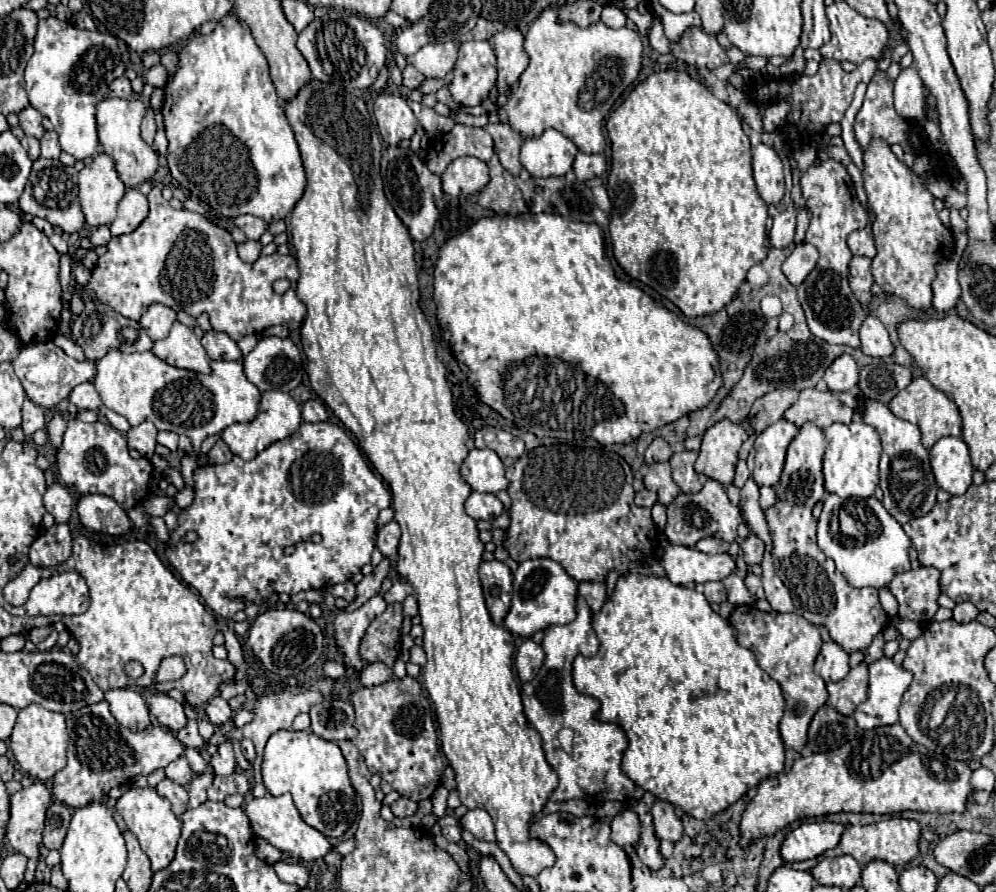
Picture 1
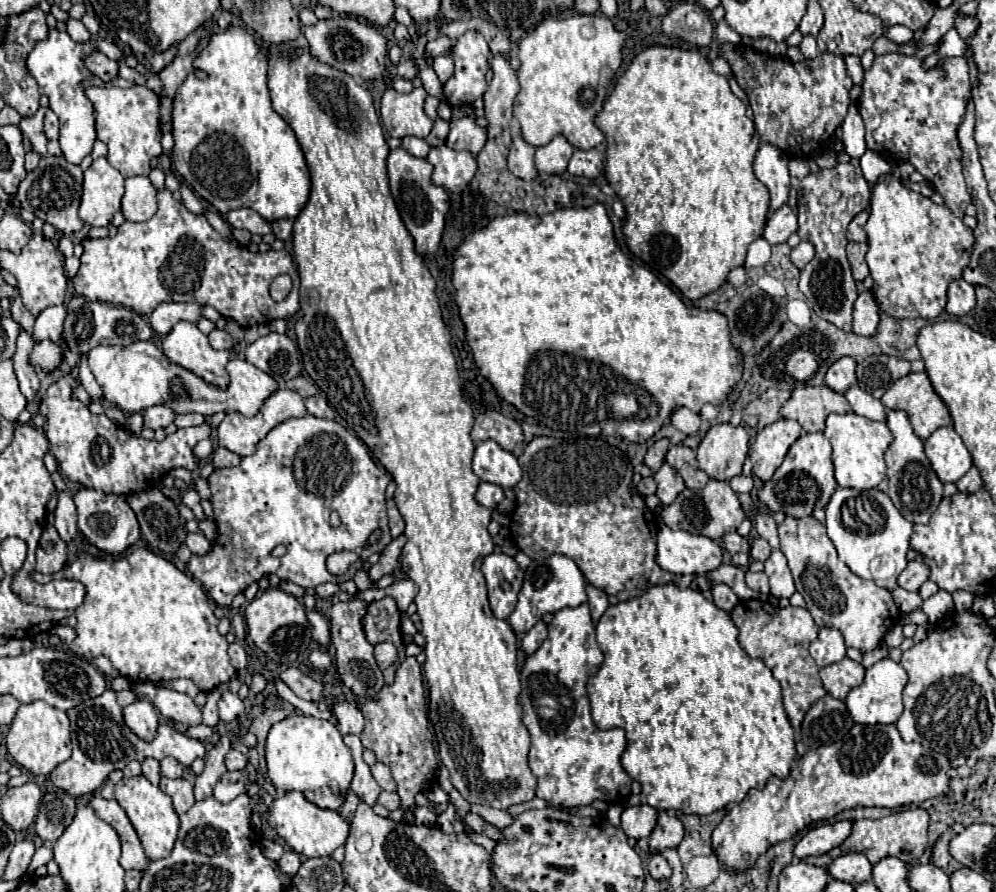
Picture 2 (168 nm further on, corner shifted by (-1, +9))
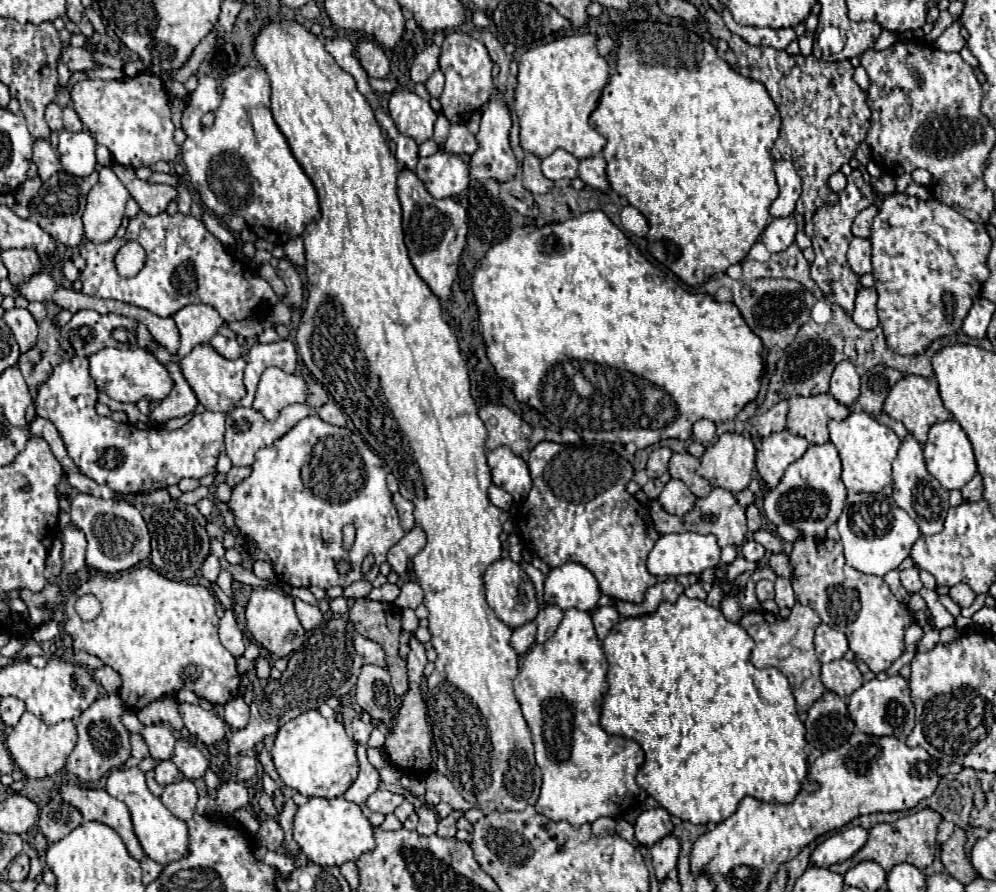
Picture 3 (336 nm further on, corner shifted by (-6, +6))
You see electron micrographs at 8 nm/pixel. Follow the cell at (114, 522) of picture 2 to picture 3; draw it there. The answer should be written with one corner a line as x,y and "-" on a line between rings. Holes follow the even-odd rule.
77,494
71,500
71,524
87,538
87,566
103,574
117,574
149,558
151,538
137,506
123,500
103,500
89,494

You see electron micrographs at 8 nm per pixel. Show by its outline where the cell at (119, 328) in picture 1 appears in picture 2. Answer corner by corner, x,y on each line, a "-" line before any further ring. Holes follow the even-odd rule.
86,301
80,309
76,309
68,315
62,337
70,351
88,353
98,345
130,345
134,341
148,341
152,337
152,333
154,331
150,327
150,323
142,315
134,313
132,309
108,305
102,301

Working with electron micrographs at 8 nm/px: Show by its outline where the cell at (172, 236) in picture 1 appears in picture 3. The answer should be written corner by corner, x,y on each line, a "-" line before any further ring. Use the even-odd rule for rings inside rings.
139,210
139,214
129,220
123,238
113,238
103,244
93,244
85,240
79,246
79,250
87,262
87,268
81,272
83,294
97,296
103,300
119,300
125,304
133,304
157,316
173,316
183,306
195,302
225,302
225,322
235,322
255,316
257,314
255,310
263,302
265,304
269,302
269,306
273,306
277,300
283,300
293,308
299,308
303,302
303,284
295,266
289,260
283,258
277,264
277,274
287,284
287,296
279,298
271,290
267,280
259,278
245,264
235,260
223,248
223,244
203,226
203,222
193,216
183,216
183,214
169,216
167,212
149,216
143,210
-
127,240
137,240
147,252
147,262
135,278
119,276
113,264
117,250

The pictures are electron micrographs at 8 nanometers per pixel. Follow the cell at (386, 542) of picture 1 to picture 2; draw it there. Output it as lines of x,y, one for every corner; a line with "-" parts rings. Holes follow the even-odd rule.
392,499
388,501
388,519
390,519
390,535
392,535
392,539
396,539
398,535
404,533
404,519
398,513
396,503

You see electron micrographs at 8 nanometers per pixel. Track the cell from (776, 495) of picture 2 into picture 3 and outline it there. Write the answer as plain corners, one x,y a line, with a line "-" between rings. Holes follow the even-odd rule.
827,442
821,446
809,446
807,452
787,468
779,486
769,490
769,494
765,496
763,508
765,516
775,526
791,524
807,536
825,536
827,528
839,520
845,498
847,490
841,482
839,452
831,442

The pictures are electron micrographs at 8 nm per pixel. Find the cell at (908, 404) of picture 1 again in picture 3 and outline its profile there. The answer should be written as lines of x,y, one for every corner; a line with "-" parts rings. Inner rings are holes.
903,376
891,390
889,396
885,398
883,404
883,412
887,416
891,416
893,420
901,420
903,426
909,430
909,434
923,444
927,440
927,432
931,428
931,424
935,422
943,422
951,418
951,412
943,406
943,400
939,396
937,384
931,378
923,378
923,376

